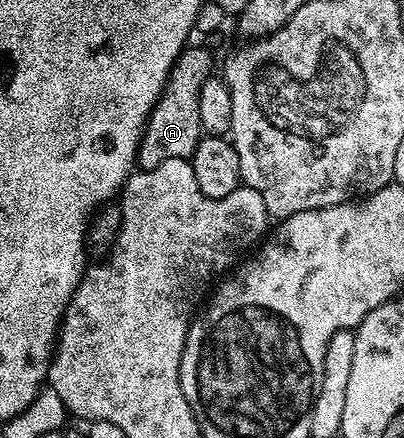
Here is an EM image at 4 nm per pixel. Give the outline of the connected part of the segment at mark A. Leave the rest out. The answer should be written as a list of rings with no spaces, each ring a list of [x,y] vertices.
[[[188,47],[179,54],[169,71],[161,95],[143,126],[143,138],[137,154],[140,170],[157,167],[165,163],[165,159],[189,159],[195,154],[195,148],[204,136],[197,102],[201,99],[201,86],[205,84],[205,79],[211,76],[211,57],[205,50]]]

